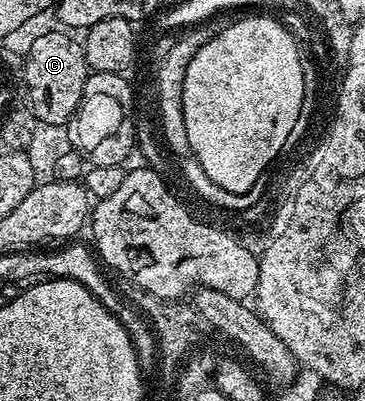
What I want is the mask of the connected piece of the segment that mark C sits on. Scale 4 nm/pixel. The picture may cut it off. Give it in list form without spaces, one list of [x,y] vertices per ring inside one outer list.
[[[67,31],[59,33],[43,33],[31,46],[25,50],[25,60],[23,62],[22,84],[27,84],[25,96],[30,101],[32,111],[35,112],[37,121],[44,121],[49,124],[66,126],[71,120],[71,116],[77,111],[81,103],[81,95],[84,93],[84,84],[89,76],[89,68],[86,63],[82,44],[74,41],[72,34]]]

